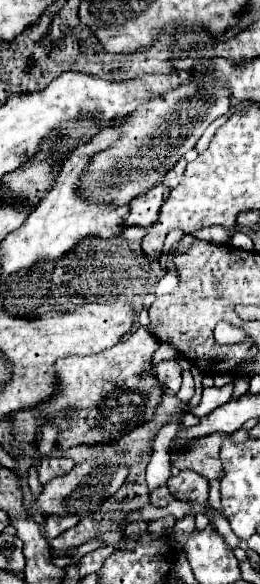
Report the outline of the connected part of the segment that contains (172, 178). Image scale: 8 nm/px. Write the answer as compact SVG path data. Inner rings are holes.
M179 160L179 164L163 178L163 184L167 184L169 188L175 188L177 184L179 184L179 180L183 178L183 172L185 172L185 166L187 166L187 162L185 160Z

